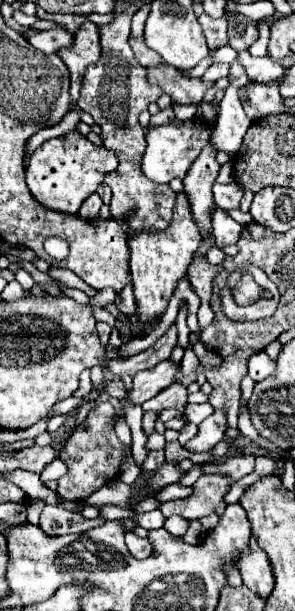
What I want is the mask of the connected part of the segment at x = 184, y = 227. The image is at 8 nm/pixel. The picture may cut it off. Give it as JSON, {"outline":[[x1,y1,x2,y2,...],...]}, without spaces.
{"outline":[[183,191,177,193,173,221,167,229,163,229,163,233,135,233,135,237,131,237,131,277,137,299,137,315,141,323,155,323,155,319,165,313,179,279,187,275,187,267,199,247,199,241,201,235,191,217,191,205]]}

